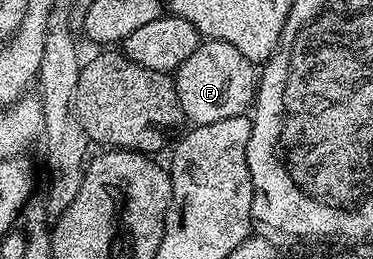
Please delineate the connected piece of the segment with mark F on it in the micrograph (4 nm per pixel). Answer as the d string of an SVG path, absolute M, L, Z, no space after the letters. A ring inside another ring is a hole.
M201 40L200 46L176 69L174 74L176 90L178 91L178 103L182 107L185 118L193 126L206 123L218 123L218 119L230 119L231 117L243 117L253 108L256 100L256 87L258 84L258 69L253 61L246 59L238 47L230 47L230 43L221 41Z

